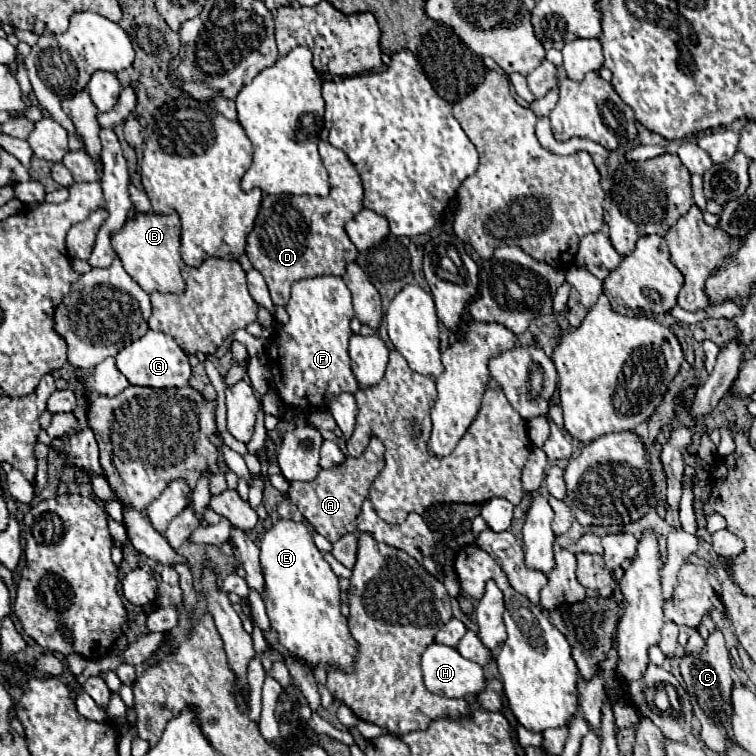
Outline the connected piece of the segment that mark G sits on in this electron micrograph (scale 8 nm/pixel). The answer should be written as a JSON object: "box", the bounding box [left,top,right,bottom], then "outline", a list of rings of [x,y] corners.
{"box":[115,329,191,389],"outline":[[[151,329],[139,341],[133,341],[129,347],[119,351],[115,363],[131,385],[141,385],[141,387],[155,387],[155,389],[185,387],[191,377],[189,359],[185,351],[175,343],[175,339]]]}

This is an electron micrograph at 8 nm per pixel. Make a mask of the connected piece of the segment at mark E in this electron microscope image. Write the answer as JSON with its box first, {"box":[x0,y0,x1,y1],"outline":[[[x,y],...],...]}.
{"box":[259,519,359,673],"outline":[[[281,519],[281,523],[275,523],[263,533],[259,549],[265,575],[263,601],[279,643],[311,669],[321,665],[325,671],[339,669],[343,673],[353,673],[355,661],[359,659],[359,645],[351,637],[347,617],[341,613],[339,577],[315,547],[309,527],[305,523]]]}

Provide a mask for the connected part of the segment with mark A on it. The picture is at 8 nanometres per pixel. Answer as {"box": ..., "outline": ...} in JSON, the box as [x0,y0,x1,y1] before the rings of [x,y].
{"box":[289,435,385,543],"outline":[[[371,435],[369,445],[361,457],[347,455],[347,459],[341,465],[331,467],[331,469],[321,469],[315,481],[291,483],[289,499],[297,505],[297,509],[303,513],[307,523],[317,533],[321,533],[331,543],[335,543],[345,533],[357,531],[357,513],[361,509],[363,499],[367,497],[367,491],[373,479],[383,469],[383,453],[385,453],[383,443],[375,435]]]}

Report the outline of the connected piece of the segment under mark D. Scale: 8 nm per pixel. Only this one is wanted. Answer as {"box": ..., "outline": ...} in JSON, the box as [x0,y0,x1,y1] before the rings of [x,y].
{"box":[247,141,363,305],"outline":[[[329,141],[319,143],[319,155],[329,171],[331,179],[331,193],[327,197],[293,197],[293,195],[265,195],[261,201],[259,215],[255,219],[253,231],[247,235],[247,257],[251,265],[265,277],[271,299],[275,305],[287,305],[291,295],[291,285],[301,279],[317,277],[317,275],[343,275],[345,265],[357,259],[357,249],[345,233],[345,223],[355,217],[363,209],[363,185],[355,165],[351,165],[349,157],[333,147]]]}

